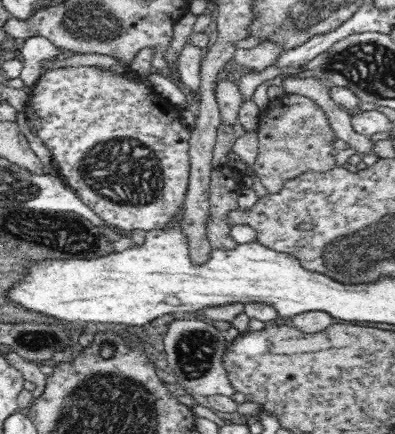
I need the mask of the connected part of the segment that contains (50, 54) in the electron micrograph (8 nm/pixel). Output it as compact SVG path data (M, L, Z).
M32 35L25 39L21 53L24 62L19 77L26 87L32 86L40 77L44 61L55 60L62 55L60 49L49 39L39 35Z

